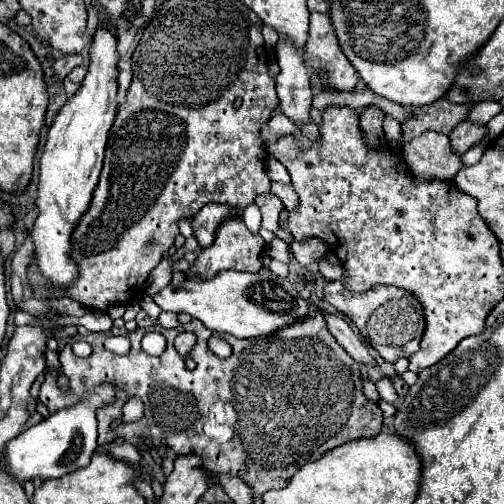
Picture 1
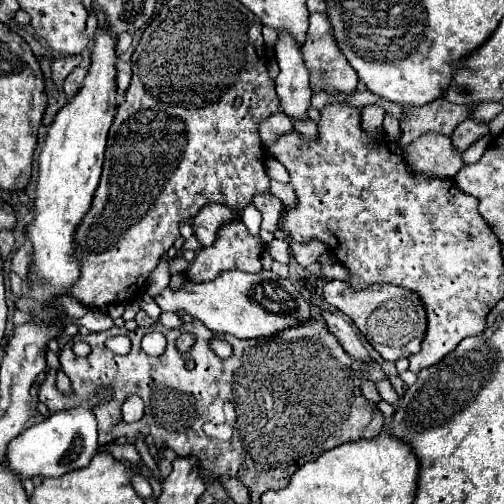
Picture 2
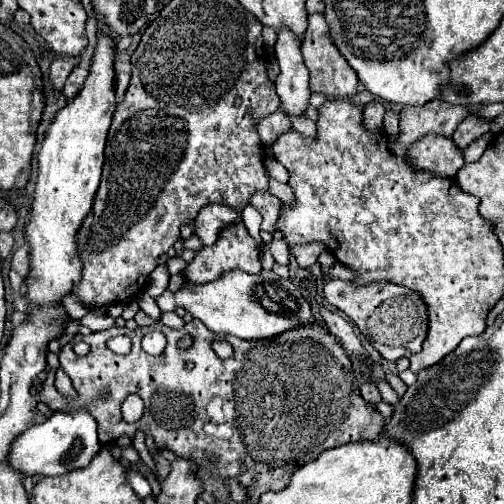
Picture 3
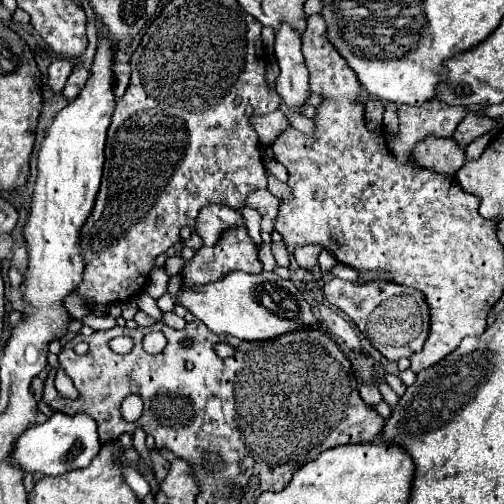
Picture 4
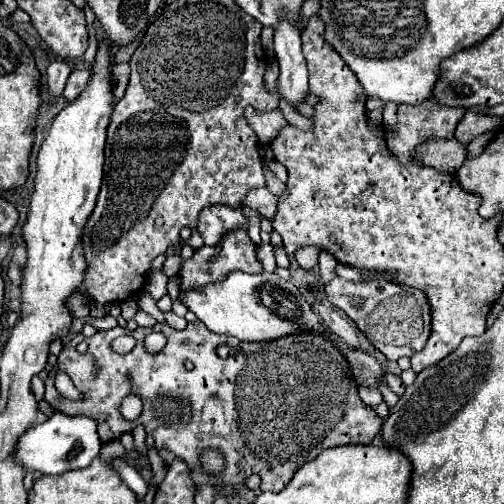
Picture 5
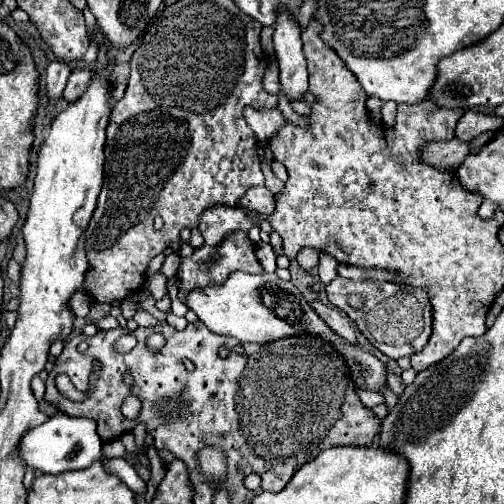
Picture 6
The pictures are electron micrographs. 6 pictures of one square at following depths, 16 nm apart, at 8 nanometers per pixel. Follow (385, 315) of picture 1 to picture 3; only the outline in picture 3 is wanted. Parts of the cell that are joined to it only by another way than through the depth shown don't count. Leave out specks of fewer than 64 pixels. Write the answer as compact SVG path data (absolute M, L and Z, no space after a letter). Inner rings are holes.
M332 278L324 284L324 298L332 306L348 314L352 322L360 328L360 332L386 360L396 362L402 356L410 358L414 352L420 352L428 336L428 306L416 290L388 282L356 286L352 282Z

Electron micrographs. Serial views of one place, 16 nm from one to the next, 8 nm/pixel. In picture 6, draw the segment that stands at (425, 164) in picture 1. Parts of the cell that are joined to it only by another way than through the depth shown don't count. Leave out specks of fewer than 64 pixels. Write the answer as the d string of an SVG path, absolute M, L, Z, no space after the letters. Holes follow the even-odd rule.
M458 138L448 142L432 142L422 150L424 162L436 166L438 170L456 170L460 166L460 160L468 156L472 142L462 142Z

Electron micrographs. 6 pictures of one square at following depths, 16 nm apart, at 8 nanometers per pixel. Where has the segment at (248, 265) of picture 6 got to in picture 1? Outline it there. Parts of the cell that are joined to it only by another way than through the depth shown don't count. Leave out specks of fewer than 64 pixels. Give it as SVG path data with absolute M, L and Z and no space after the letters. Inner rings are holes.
M236 216L234 220L226 220L218 232L216 232L216 240L212 246L202 248L196 262L190 266L190 278L196 280L212 280L214 276L218 276L220 270L242 270L242 272L258 272L262 268L262 262L258 260L258 252L262 254L264 250L264 240L260 236L254 236L242 222L240 216Z

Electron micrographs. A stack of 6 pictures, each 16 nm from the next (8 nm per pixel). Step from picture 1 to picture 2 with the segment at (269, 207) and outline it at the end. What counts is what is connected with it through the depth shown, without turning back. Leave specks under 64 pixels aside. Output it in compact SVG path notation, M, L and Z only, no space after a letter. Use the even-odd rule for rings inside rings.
M264 192L264 194L256 194L252 204L260 210L262 214L262 228L268 230L268 232L276 232L276 222L280 218L280 210L282 210L282 202L270 194L270 192Z

